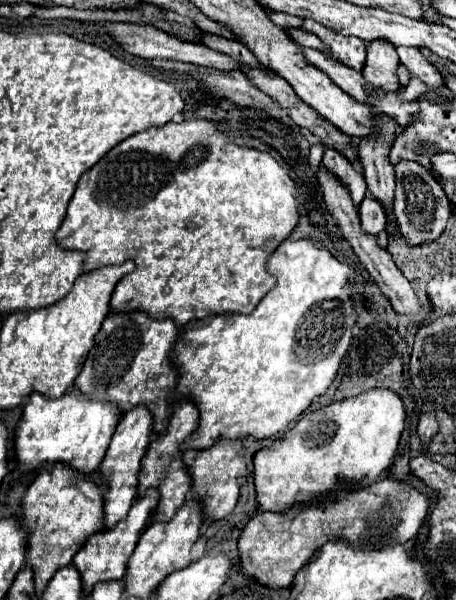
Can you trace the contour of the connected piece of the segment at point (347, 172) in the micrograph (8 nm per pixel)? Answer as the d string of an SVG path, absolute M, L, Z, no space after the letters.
M333 148L325 150L323 154L323 168L327 168L339 182L343 182L349 188L351 200L355 206L361 204L361 200L367 196L367 186L361 174L361 168L347 162L345 156L339 156L339 152L335 152Z

